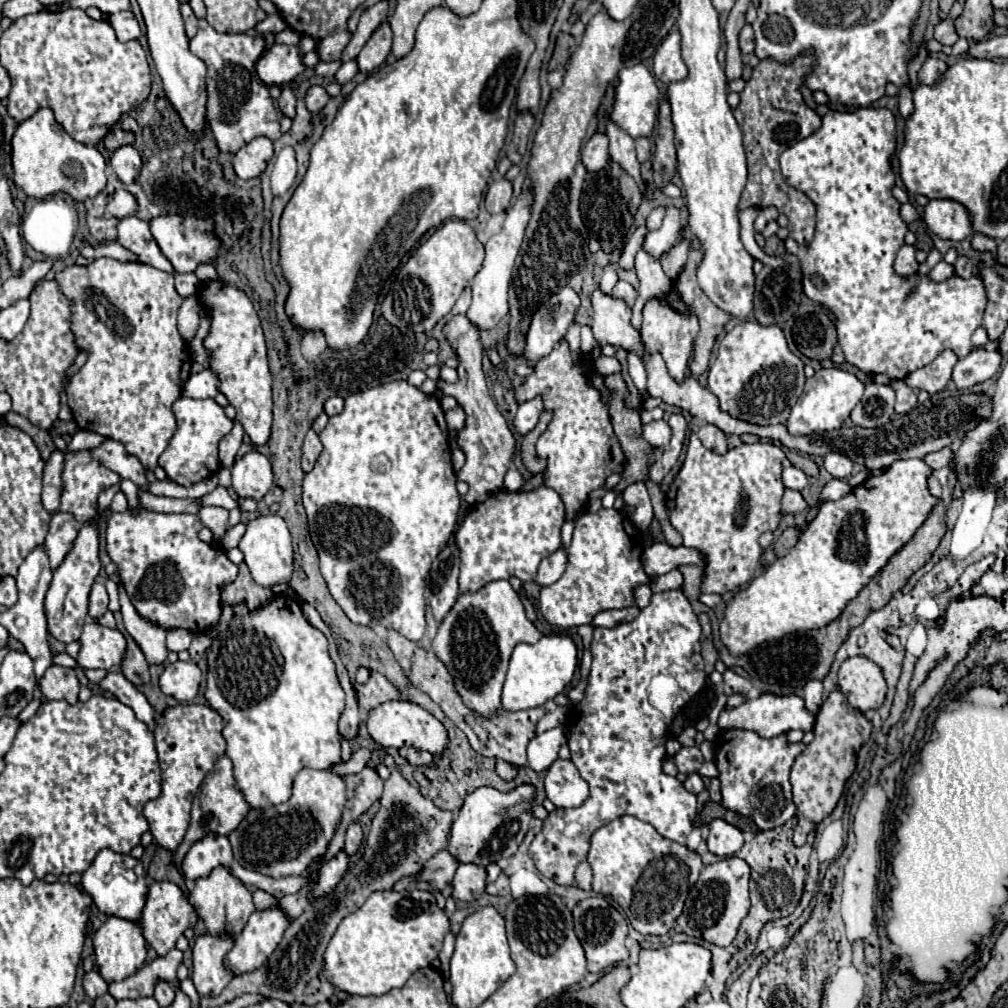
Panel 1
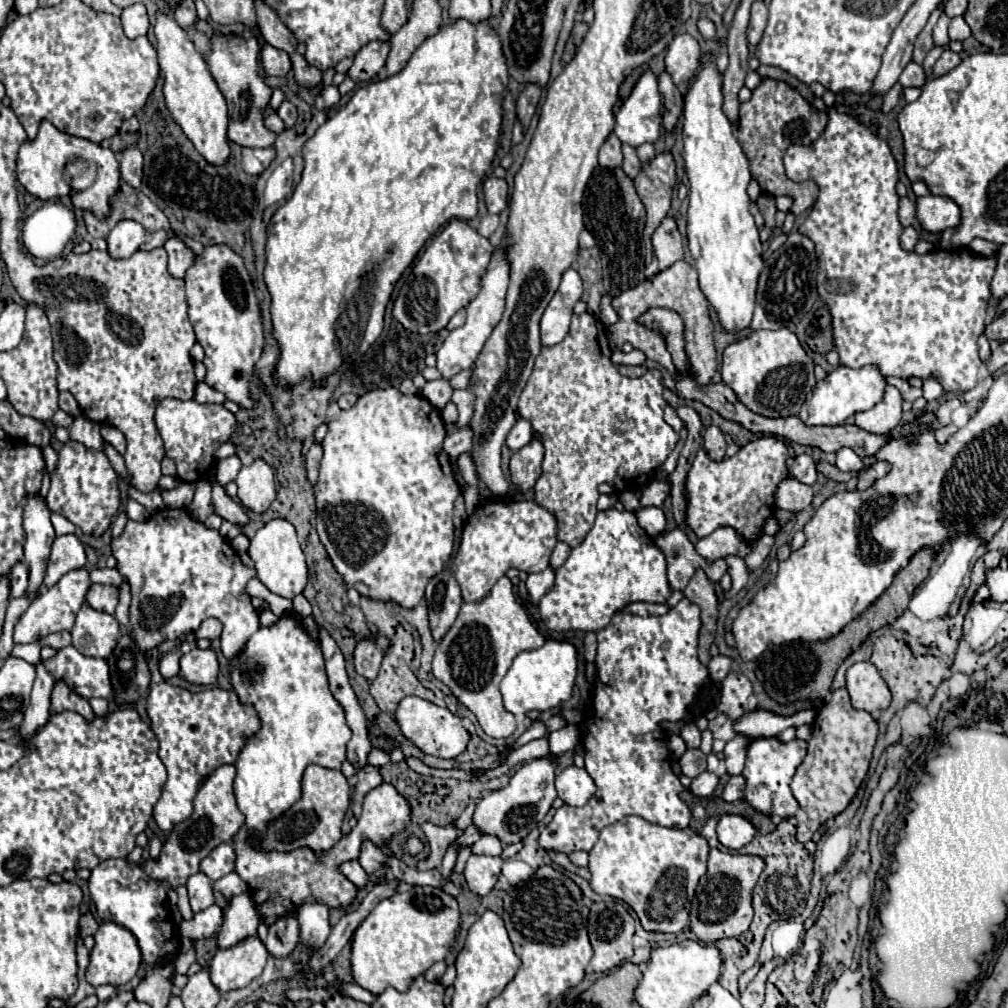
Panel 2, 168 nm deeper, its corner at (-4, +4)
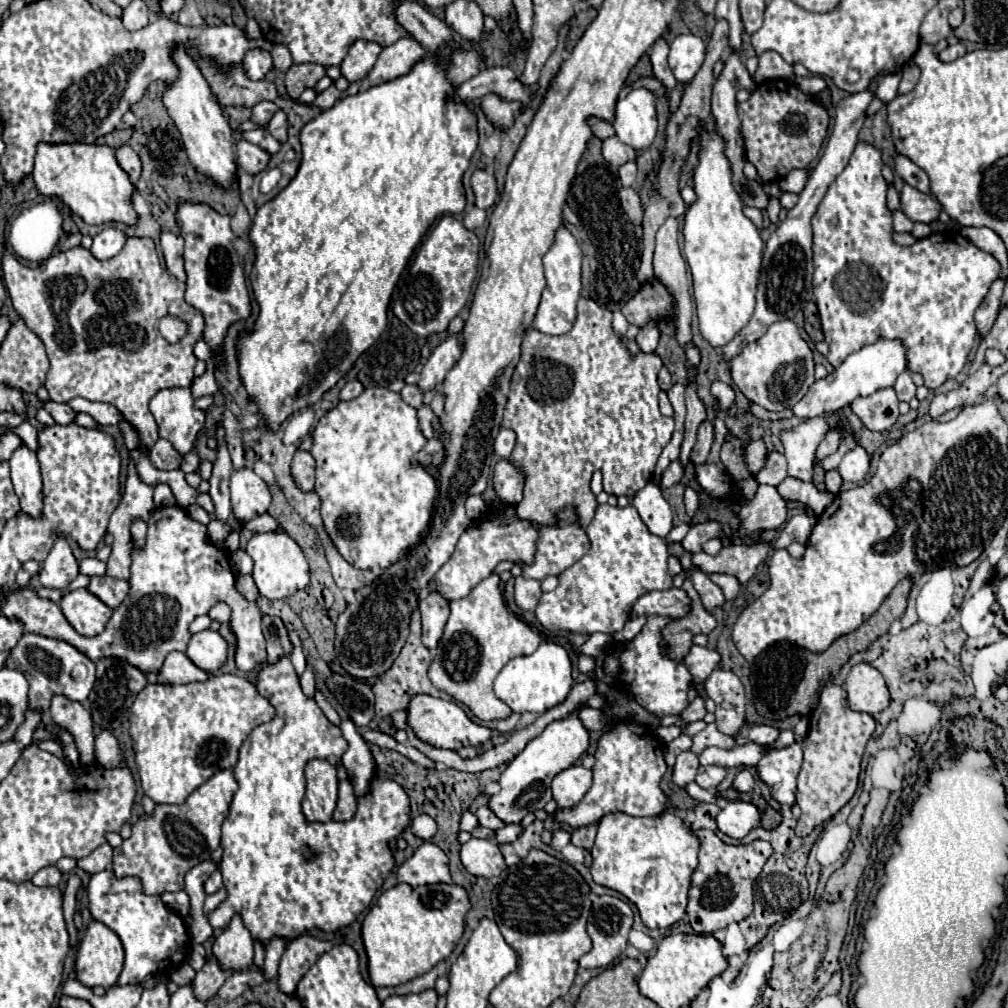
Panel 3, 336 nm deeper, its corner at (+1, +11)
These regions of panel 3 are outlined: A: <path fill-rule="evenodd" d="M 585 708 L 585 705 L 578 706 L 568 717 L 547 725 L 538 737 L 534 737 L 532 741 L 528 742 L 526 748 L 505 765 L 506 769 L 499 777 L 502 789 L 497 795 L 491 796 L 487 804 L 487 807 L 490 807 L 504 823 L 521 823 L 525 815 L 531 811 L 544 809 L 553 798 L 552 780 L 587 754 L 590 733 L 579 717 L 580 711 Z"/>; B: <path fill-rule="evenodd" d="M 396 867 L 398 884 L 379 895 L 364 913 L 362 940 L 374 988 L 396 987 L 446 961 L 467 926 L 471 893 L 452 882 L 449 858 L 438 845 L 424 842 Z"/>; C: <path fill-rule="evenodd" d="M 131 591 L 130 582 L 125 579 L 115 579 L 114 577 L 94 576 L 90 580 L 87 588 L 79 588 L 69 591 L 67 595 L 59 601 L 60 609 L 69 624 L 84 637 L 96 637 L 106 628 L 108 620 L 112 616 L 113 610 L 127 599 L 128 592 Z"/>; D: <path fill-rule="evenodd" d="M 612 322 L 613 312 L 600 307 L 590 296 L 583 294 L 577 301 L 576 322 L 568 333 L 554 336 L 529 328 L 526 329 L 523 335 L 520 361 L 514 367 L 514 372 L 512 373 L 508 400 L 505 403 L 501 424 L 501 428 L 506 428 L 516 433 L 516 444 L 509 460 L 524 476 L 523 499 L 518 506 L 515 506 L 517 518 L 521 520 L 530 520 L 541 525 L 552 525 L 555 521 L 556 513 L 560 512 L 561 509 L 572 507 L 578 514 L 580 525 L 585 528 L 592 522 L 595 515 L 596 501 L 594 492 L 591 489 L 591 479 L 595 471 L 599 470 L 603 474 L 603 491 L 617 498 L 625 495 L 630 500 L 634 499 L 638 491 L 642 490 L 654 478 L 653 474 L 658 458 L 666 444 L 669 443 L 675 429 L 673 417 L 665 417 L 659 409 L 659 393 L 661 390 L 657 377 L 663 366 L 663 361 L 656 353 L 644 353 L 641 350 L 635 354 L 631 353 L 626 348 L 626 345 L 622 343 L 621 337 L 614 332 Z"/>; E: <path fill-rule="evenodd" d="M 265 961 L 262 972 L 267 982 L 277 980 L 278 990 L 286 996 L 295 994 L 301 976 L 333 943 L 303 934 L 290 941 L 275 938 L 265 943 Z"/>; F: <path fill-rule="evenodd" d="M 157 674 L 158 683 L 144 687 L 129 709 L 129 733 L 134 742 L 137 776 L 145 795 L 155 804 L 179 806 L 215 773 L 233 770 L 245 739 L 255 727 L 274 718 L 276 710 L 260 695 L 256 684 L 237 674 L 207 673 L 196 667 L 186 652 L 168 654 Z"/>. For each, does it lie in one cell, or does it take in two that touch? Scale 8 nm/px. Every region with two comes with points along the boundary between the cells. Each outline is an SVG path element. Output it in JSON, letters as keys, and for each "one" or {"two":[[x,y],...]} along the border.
{"A":"one","B":{"two":[[453,882],[435,882],[415,887],[405,882],[398,883]]},"C":{"two":[[87,587],[99,598],[112,610]]},"D":"one","E":{"two":[[287,944],[277,964],[277,979]]},"F":{"two":[[211,674],[205,680],[188,682],[186,684],[158,683]]}}

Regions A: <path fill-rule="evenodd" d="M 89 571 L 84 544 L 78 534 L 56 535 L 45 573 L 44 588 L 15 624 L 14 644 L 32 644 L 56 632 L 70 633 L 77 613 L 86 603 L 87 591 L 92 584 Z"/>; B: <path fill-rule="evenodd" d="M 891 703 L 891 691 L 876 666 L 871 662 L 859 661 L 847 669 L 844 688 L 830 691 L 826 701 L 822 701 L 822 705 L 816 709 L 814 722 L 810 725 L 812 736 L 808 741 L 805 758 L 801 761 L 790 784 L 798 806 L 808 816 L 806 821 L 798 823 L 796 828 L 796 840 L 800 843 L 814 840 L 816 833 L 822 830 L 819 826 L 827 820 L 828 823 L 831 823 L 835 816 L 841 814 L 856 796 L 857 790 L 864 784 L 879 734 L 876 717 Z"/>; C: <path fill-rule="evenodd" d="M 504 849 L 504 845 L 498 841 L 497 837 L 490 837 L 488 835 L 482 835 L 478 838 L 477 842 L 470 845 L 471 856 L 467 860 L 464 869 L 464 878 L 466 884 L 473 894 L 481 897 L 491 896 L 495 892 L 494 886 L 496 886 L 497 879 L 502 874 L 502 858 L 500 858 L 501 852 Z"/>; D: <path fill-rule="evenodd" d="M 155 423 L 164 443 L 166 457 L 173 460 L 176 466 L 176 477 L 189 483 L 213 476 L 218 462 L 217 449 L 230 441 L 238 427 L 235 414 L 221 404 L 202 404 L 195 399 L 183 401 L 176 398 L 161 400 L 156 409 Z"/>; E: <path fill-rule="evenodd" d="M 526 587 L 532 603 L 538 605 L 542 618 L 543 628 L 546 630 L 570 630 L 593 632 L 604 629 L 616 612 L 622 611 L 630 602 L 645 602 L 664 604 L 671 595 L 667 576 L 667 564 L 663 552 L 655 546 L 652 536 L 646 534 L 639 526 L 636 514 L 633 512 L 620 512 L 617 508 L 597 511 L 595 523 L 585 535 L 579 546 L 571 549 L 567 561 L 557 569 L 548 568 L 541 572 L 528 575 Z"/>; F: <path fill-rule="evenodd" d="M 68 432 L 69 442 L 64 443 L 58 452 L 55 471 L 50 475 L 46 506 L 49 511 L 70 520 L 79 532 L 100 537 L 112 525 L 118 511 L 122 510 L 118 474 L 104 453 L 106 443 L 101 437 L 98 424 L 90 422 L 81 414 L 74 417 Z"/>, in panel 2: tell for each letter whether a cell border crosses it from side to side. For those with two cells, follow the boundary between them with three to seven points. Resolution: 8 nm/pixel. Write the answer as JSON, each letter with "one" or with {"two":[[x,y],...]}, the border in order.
{"A":{"two":[[87,566],[83,565],[70,569],[54,584],[44,588]]},"B":{"two":[[845,686],[850,703],[856,709],[864,709],[876,716]]},"C":{"two":[[471,853],[485,854],[499,856]]},"D":"one","E":{"two":[[556,569],[552,586],[540,598],[537,602],[538,604]]},"F":{"two":[[70,439],[79,441],[90,449],[103,452]]}}

